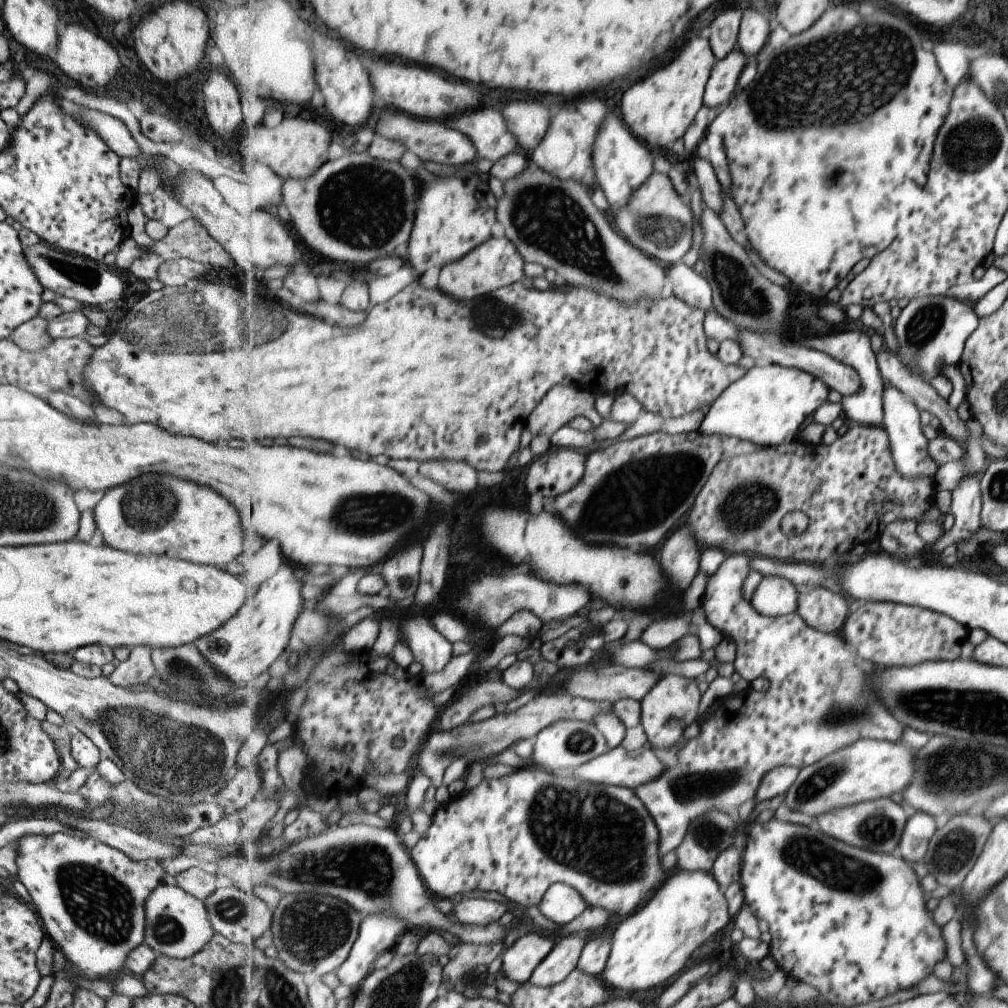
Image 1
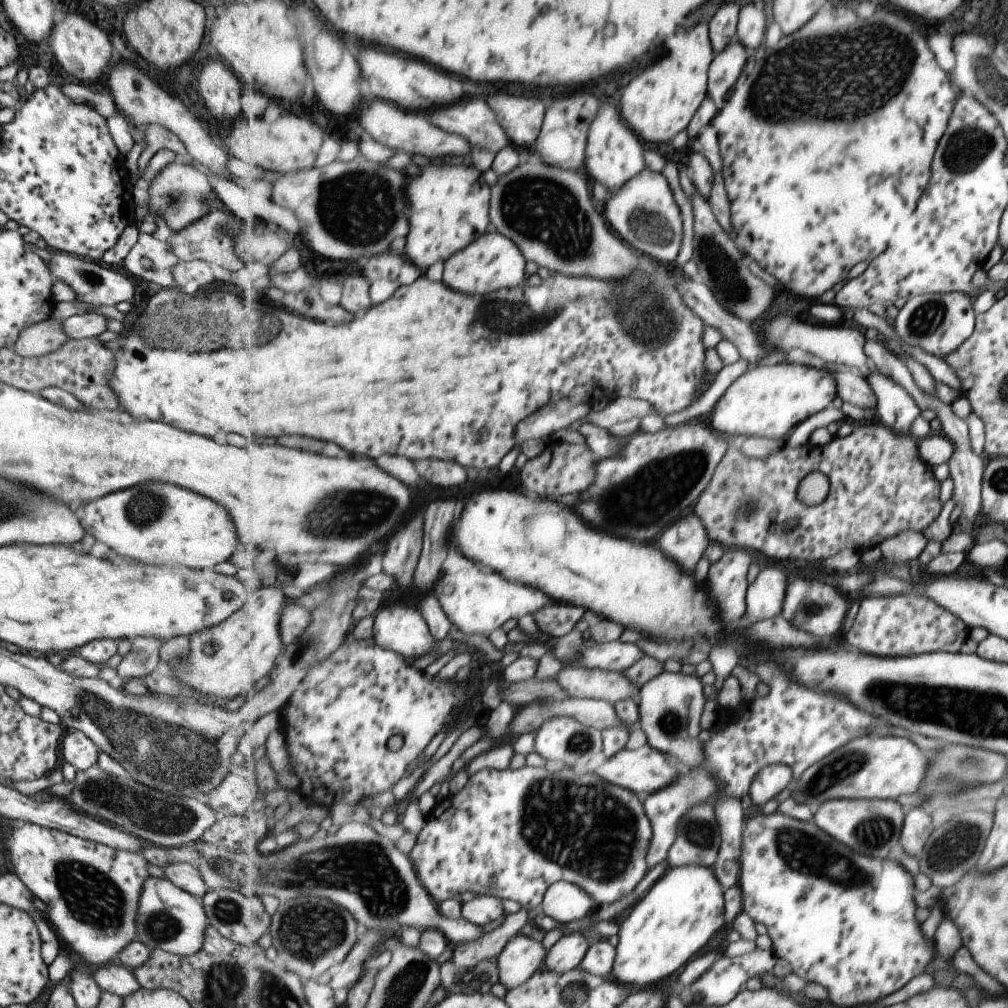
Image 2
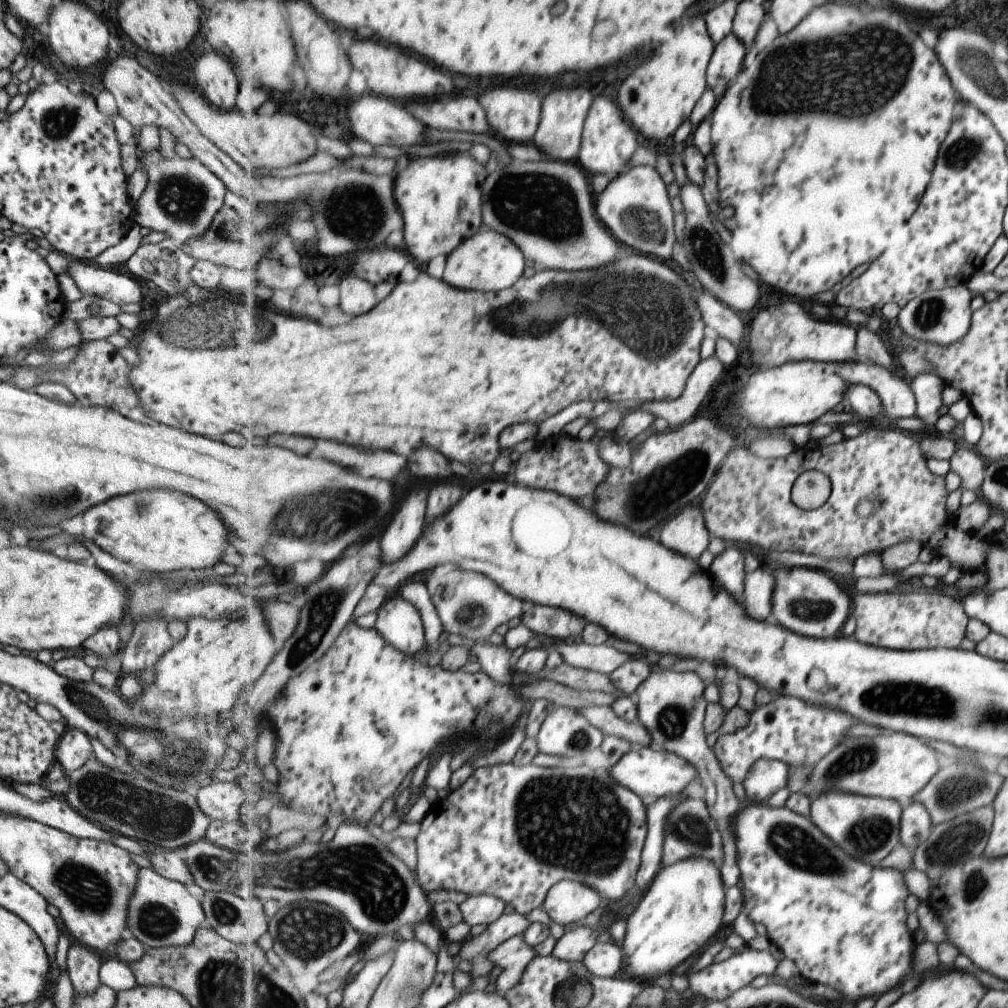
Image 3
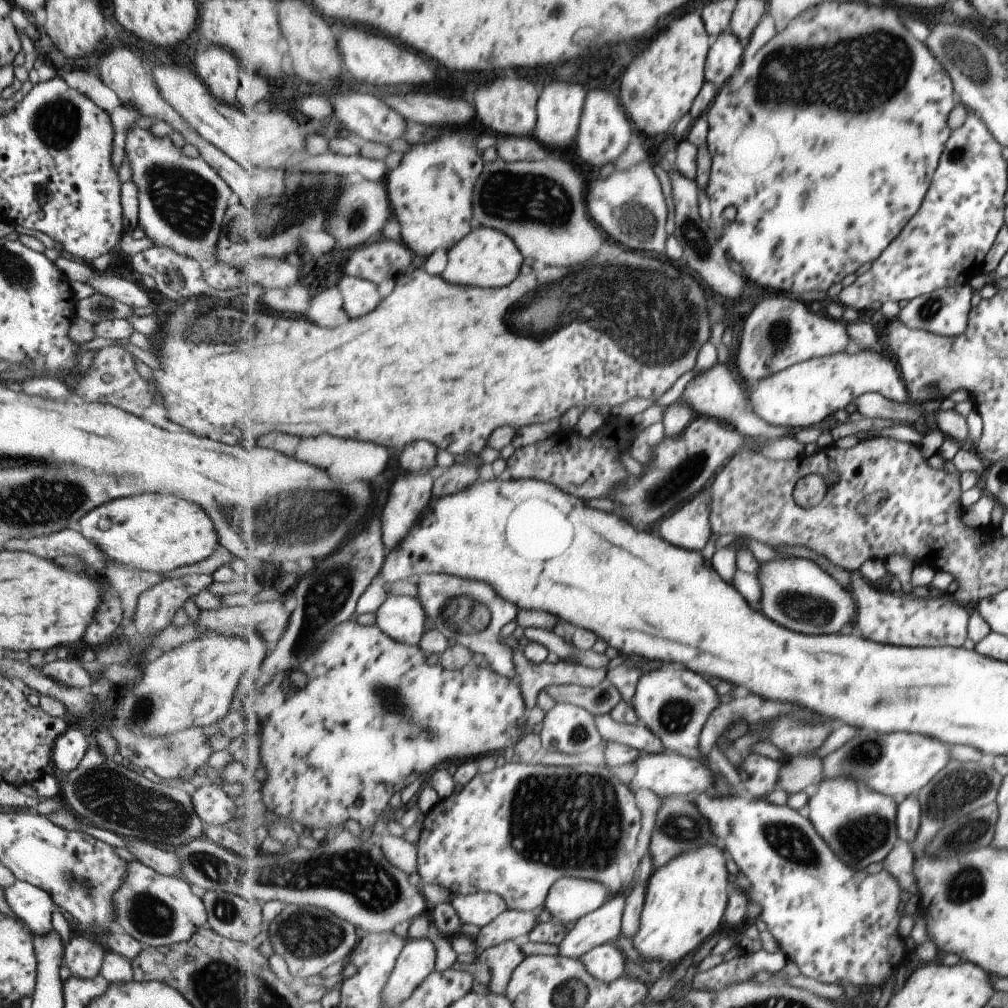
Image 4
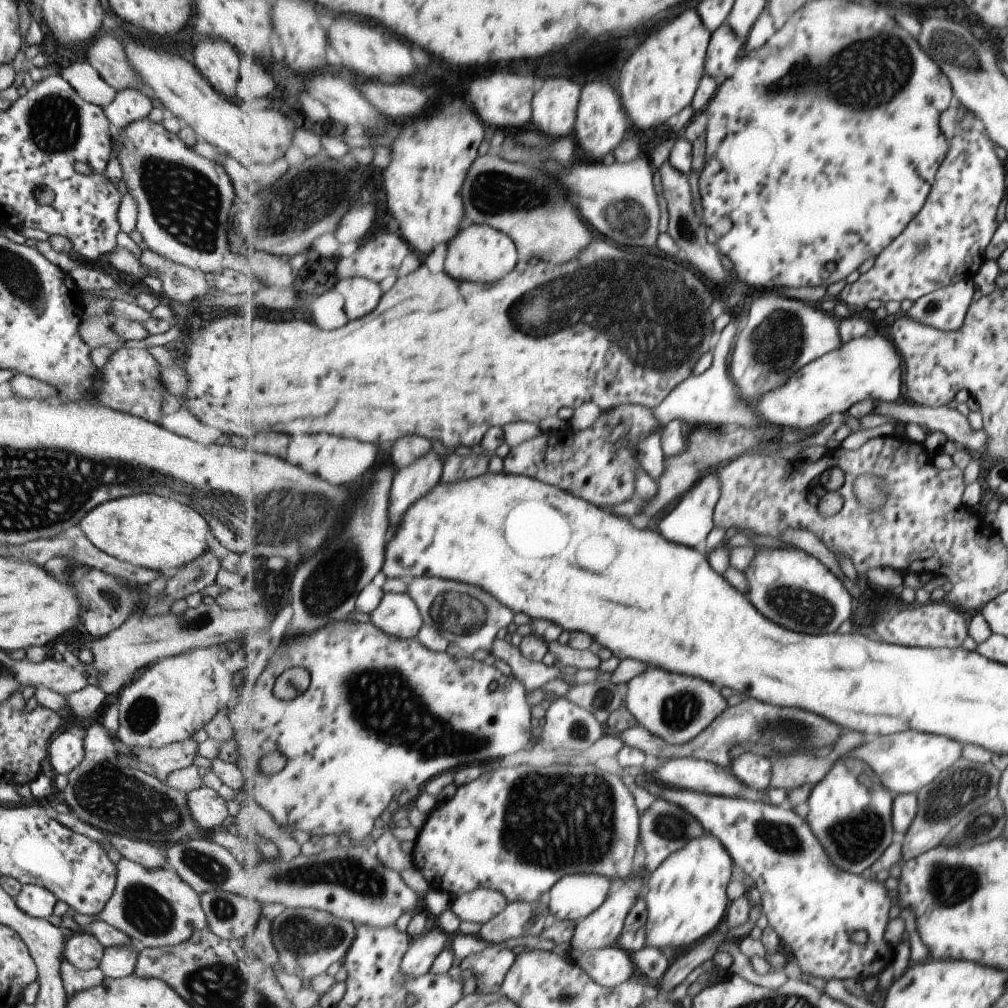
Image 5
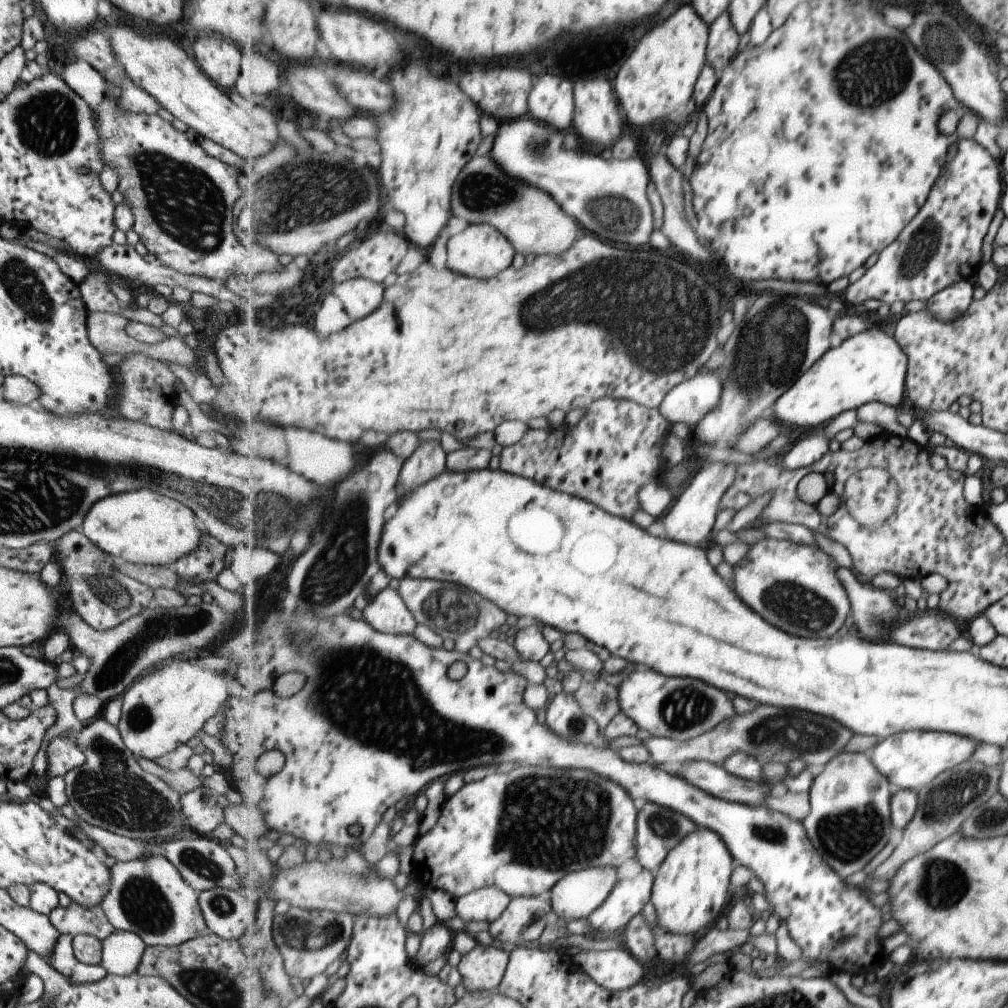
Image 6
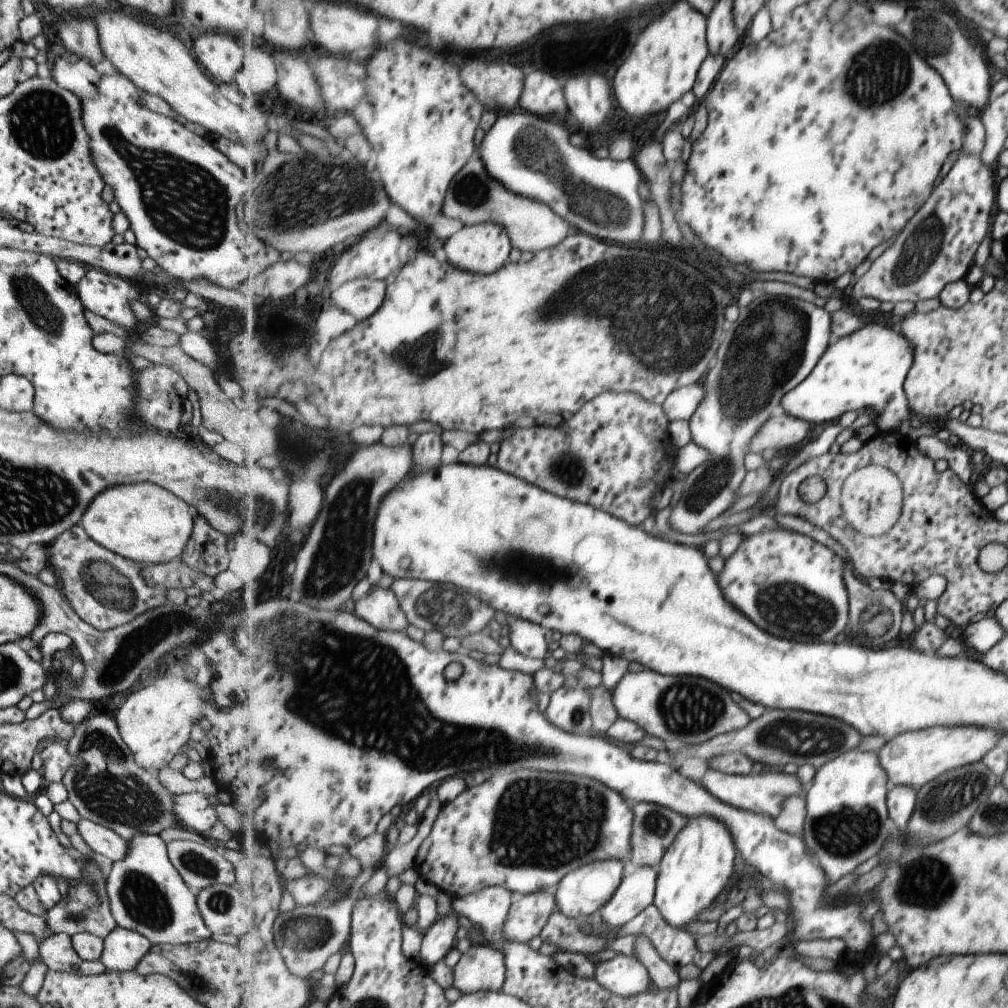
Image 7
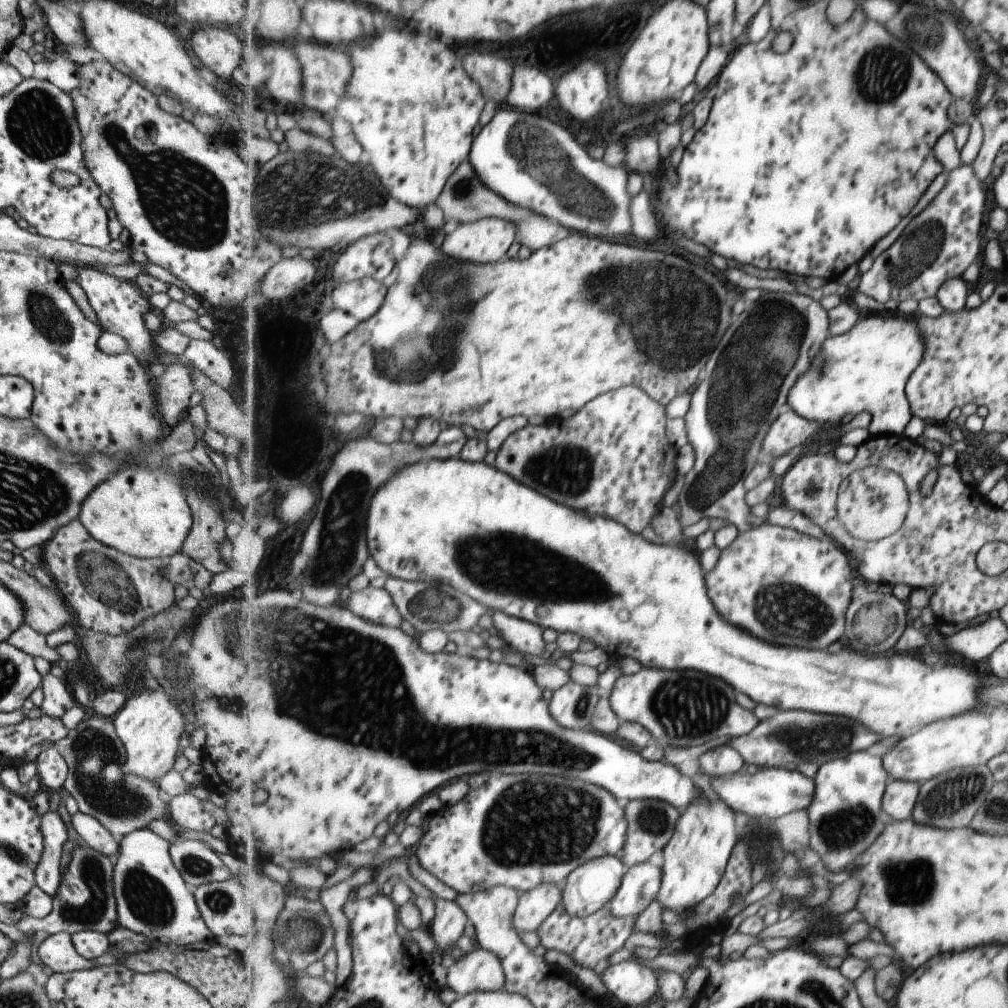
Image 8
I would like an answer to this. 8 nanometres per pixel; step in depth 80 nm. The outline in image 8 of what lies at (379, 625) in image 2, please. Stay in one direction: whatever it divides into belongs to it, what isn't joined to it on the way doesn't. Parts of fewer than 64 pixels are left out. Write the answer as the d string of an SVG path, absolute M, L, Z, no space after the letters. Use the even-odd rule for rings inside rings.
M368 586L363 590L352 592L345 606L361 618L395 628L401 626L401 620L404 619L393 597L385 588Z

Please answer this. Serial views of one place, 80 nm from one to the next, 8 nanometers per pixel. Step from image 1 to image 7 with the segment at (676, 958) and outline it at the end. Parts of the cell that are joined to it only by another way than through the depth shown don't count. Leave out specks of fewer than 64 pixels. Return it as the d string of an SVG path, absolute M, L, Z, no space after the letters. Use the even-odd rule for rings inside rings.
M709 815L688 817L687 824L681 829L675 842L665 853L659 864L660 872L656 884L654 905L659 908L665 920L677 928L684 928L697 918L697 912L708 909L720 898L721 892L729 887L736 876L735 858L737 858L736 840L725 821Z

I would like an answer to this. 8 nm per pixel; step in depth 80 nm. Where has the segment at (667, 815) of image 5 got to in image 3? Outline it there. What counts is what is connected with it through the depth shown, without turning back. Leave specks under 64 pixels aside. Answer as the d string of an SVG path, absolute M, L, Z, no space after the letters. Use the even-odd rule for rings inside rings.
M683 799L670 813L664 828L665 840L662 866L695 857L713 859L719 854L718 830L706 800Z

